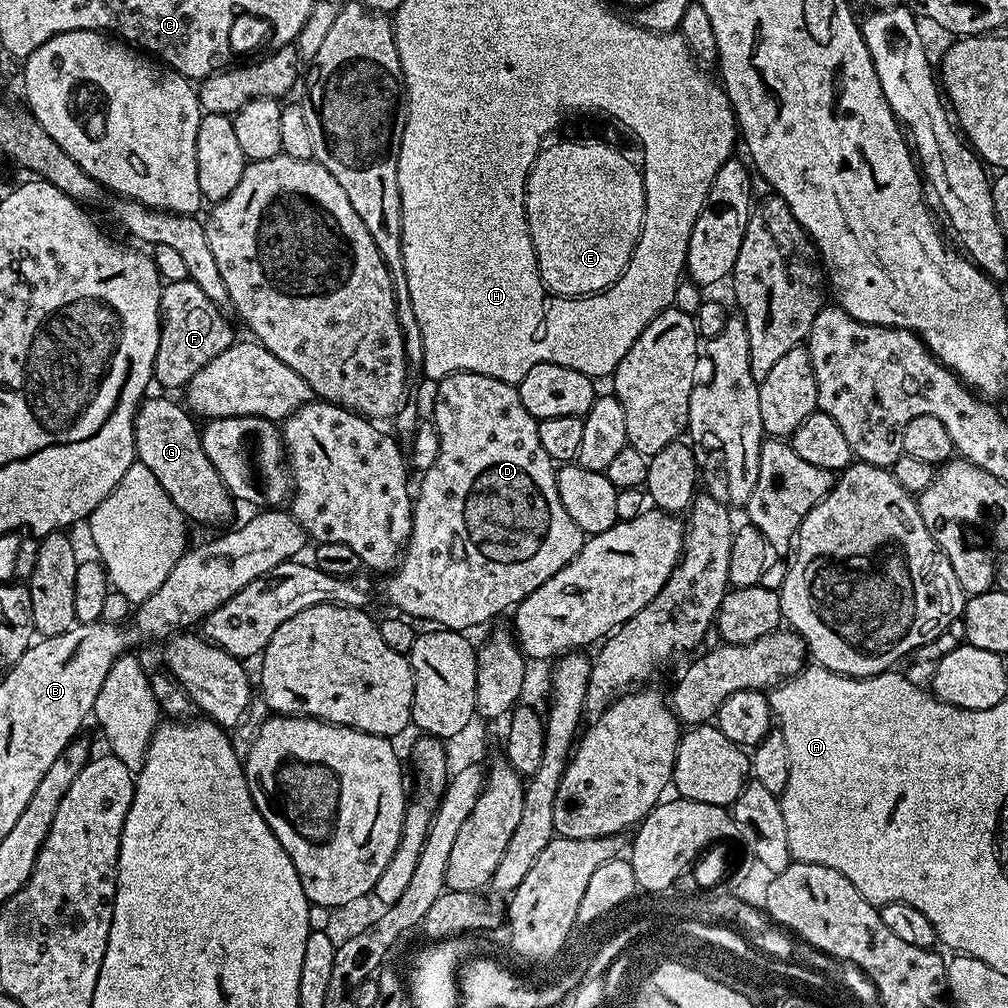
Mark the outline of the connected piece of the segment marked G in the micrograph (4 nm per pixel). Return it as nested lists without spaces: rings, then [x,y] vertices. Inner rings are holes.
[[[160,396],[141,403],[134,422],[136,459],[158,478],[158,486],[170,494],[170,502],[174,502],[193,525],[224,524],[232,516],[234,498],[226,490],[210,458],[206,458],[206,450],[202,450],[197,421],[181,405],[180,408],[174,401],[163,400]]]

